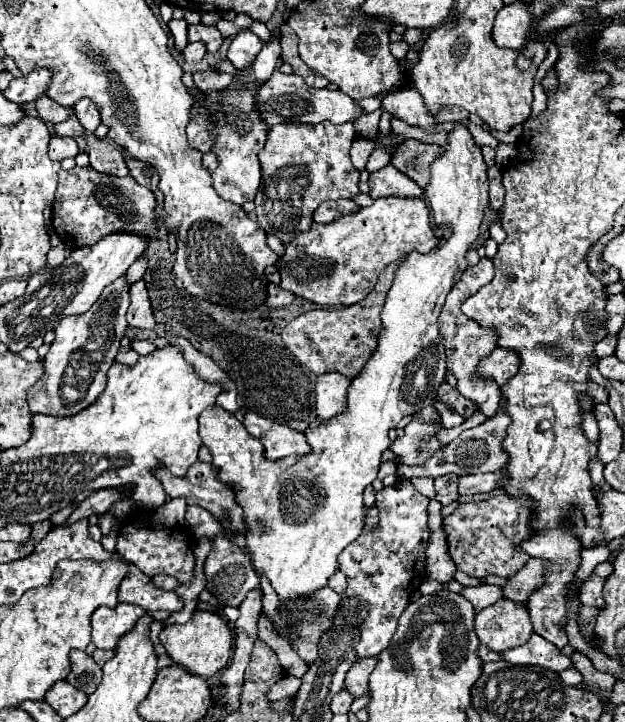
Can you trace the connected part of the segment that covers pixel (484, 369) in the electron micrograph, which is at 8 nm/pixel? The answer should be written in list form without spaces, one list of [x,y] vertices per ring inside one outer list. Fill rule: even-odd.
[[[497,346],[491,352],[491,356],[481,360],[481,364],[477,366],[477,374],[493,378],[499,386],[503,386],[503,382],[507,382],[507,378],[511,378],[511,374],[515,374],[517,368],[519,368],[519,356],[511,354],[511,350],[503,350],[501,346]]]

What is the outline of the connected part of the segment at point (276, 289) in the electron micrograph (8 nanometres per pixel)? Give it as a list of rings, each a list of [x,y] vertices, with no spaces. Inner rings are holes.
[[[269,284],[269,298],[267,298],[267,306],[273,308],[281,308],[281,306],[289,306],[295,300],[295,294],[287,294],[287,290],[283,290],[277,284]]]

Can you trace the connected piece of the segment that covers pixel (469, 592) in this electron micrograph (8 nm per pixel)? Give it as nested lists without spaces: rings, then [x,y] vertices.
[[[481,584],[481,586],[475,586],[475,588],[463,588],[461,592],[473,606],[475,610],[483,610],[495,602],[499,602],[503,598],[503,588],[499,586],[493,586],[493,584]]]

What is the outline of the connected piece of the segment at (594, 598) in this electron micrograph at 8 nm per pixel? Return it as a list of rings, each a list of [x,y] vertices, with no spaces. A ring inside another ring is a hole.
[[[591,574],[591,576],[579,586],[579,600],[581,600],[581,604],[601,608],[601,606],[603,606],[603,596],[601,596],[603,584],[605,584],[603,578]]]

